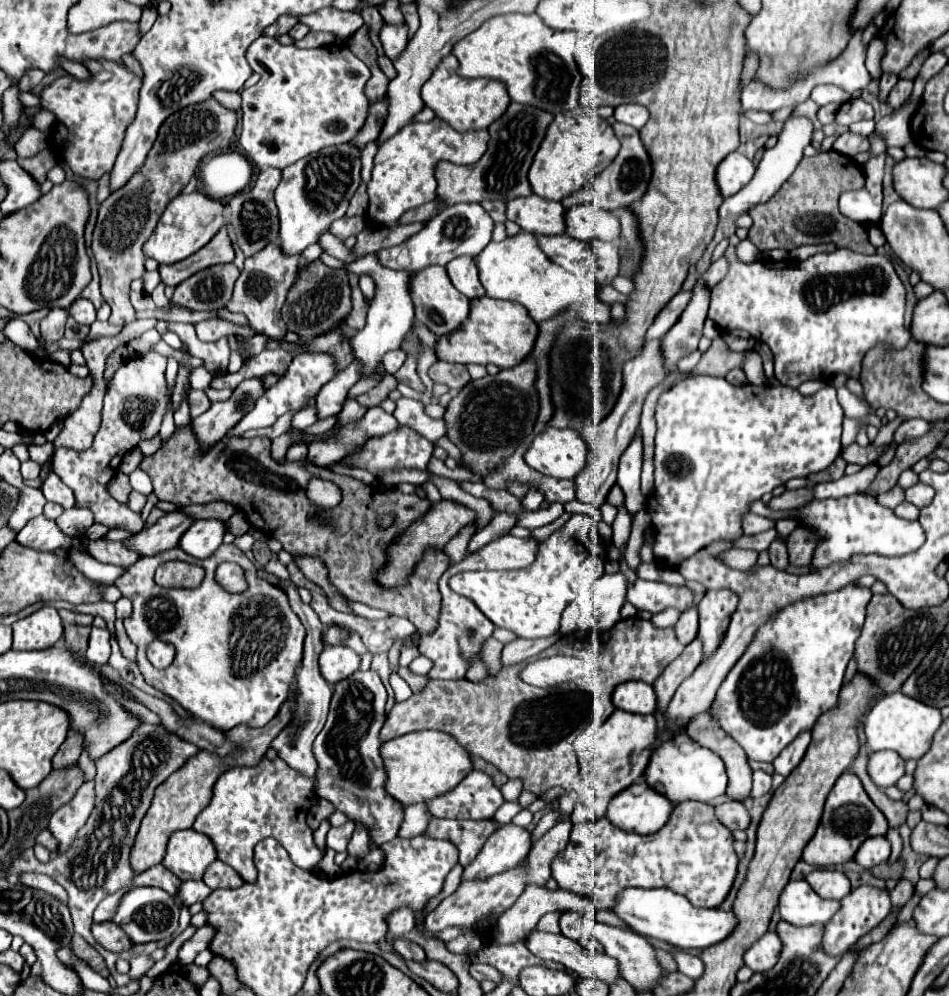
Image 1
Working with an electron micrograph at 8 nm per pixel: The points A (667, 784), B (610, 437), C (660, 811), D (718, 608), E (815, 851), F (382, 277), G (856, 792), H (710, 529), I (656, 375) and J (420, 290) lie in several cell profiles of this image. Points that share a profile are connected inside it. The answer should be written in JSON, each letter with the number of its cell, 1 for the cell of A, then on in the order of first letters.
{"A":1,"B":2,"C":3,"D":4,"E":5,"F":6,"G":5,"H":7,"I":2,"J":8}

